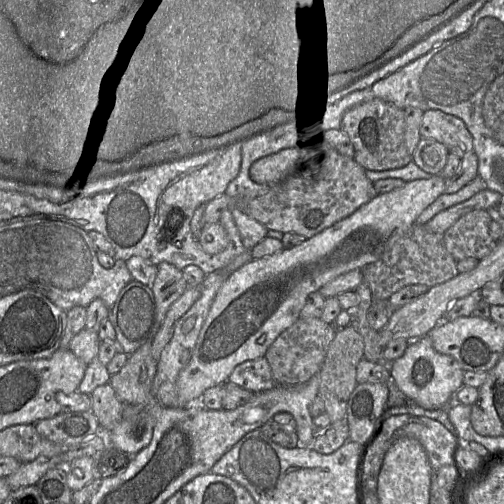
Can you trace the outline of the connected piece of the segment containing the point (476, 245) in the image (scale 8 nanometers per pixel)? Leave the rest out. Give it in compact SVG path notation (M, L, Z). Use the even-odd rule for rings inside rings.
M474 210L461 216L444 232L444 245L456 262L466 258L479 261L496 247L490 235L492 218L487 210Z

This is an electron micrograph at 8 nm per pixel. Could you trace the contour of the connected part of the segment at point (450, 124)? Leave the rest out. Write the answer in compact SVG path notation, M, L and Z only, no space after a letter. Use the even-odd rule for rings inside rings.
M438 109L424 111L420 126L421 137L444 144L449 153L460 159L473 151L473 138L465 123L458 117Z

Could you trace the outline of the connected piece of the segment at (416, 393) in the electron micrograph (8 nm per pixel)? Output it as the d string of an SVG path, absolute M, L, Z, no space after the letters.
M428 335L412 340L404 354L388 363L391 380L412 402L424 409L436 410L446 408L447 402L464 385L464 370L449 355L437 352Z

